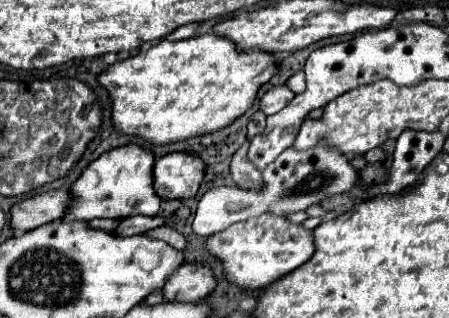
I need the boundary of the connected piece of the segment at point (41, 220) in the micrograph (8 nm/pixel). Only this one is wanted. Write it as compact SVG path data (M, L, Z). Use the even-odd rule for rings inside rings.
M48 190L36 196L30 196L22 202L16 202L10 208L10 226L14 232L34 230L42 224L48 224L56 218L62 218L68 208L70 196L66 190Z

